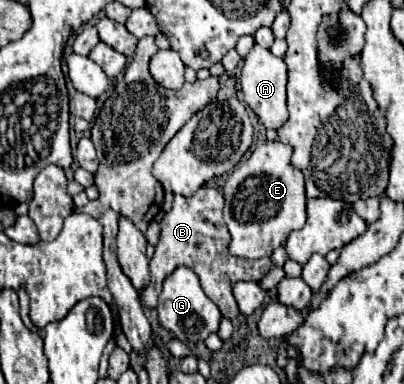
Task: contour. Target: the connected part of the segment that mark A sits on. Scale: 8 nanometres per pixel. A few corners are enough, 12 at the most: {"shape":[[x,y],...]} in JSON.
{"shape":[[254,45],[244,57],[244,101],[264,127],[288,119],[286,63]]}

